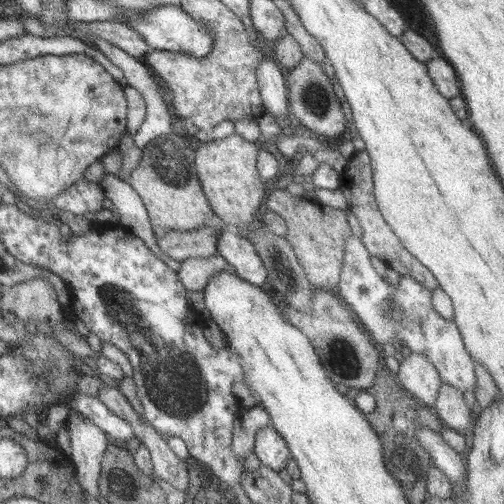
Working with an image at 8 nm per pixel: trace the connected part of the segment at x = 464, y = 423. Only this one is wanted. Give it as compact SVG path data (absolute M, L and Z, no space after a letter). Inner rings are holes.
M442 383L433 406L445 427L461 433L471 431L472 410L458 388Z

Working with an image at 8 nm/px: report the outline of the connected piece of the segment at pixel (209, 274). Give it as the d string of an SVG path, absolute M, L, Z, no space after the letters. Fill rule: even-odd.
M219 254L209 257L194 257L181 262L176 273L186 290L203 290L203 288L220 272L235 274L235 268Z

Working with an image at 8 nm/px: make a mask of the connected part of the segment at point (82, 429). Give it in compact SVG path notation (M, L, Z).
M72 417L68 425L71 443L69 460L74 466L76 480L88 495L98 499L101 491L98 480L101 477L101 464L104 451L113 441L88 418Z

